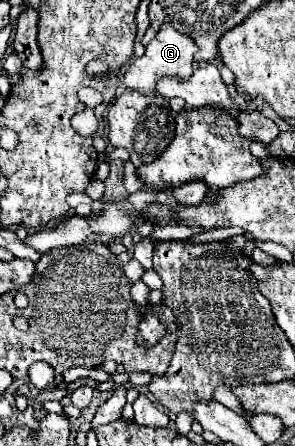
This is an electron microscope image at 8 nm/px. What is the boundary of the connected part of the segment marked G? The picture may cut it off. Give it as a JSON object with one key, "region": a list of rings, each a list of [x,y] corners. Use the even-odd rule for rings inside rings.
{"region":[[[161,26],[161,30],[157,32],[157,36],[147,44],[145,54],[141,58],[137,58],[127,74],[123,76],[123,84],[131,90],[143,92],[143,94],[155,94],[155,86],[163,76],[179,76],[179,78],[189,78],[193,74],[193,56],[197,52],[197,44],[193,42],[193,38],[189,38],[187,34],[181,34],[179,30],[175,30],[173,26]]]}

